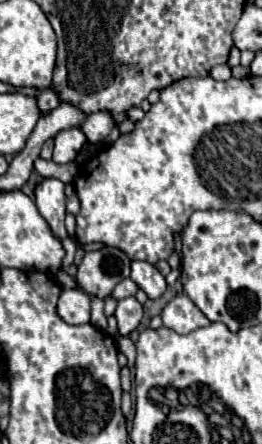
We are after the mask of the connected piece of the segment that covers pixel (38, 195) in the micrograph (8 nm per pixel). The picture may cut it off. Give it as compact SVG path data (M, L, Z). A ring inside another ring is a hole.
M44 178L40 184L34 188L34 200L40 210L40 214L46 218L50 224L52 232L58 238L66 238L65 216L66 216L66 196L65 184L56 178Z

